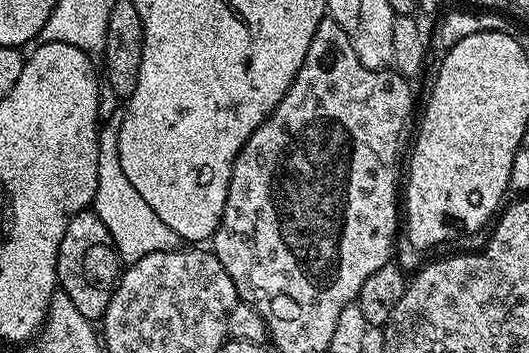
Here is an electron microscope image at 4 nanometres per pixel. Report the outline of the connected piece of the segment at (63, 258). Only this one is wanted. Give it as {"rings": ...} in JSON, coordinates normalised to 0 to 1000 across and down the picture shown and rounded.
{"rings":[[[168,589],[147,601],[129,620],[125,669],[110,703],[106,739],[106,796],[117,824],[140,856],[155,895],[176,907],[195,904],[200,873],[227,802],[231,734],[212,686],[200,635],[181,609],[180,592]]]}

